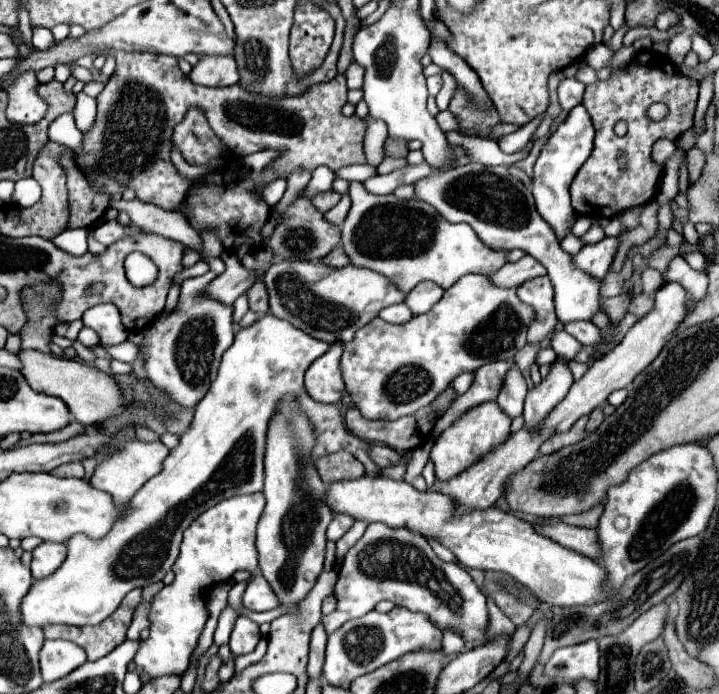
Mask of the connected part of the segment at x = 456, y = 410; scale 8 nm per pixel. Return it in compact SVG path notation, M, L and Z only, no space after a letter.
M490 362L490 364L484 364L478 370L474 370L474 382L472 382L470 390L466 394L458 396L454 400L452 408L436 422L436 426L434 426L436 436L440 436L444 432L444 428L448 428L448 424L454 422L464 410L478 406L482 402L488 402L488 400L496 400L508 368L510 368L510 362Z

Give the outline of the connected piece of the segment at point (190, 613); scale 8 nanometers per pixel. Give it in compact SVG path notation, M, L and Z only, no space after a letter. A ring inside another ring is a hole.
M240 494L228 500L218 502L216 506L208 508L204 514L200 514L184 532L184 540L180 544L180 556L174 562L172 570L176 574L174 582L164 586L152 600L152 626L150 626L150 636L142 640L140 650L134 656L134 662L138 664L138 674L146 674L148 678L158 678L164 674L184 674L190 662L190 654L198 644L198 636L208 620L208 610L204 606L204 592L212 586L226 582L232 578L236 570L248 570L254 572L258 568L258 552L256 552L256 524L258 518L264 510L264 494Z

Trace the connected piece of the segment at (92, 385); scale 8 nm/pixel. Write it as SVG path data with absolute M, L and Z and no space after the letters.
M20 350L16 356L22 362L22 376L26 378L30 388L36 392L42 392L42 394L58 396L60 400L64 400L70 414L80 424L84 424L84 426L100 424L106 418L118 416L122 412L122 408L124 408L122 392L120 392L118 384L104 372L82 364L80 360L56 358L52 354L42 354L38 350Z

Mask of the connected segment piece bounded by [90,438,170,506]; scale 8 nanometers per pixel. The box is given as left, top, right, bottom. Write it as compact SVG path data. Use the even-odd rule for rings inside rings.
M138 438L124 440L122 446L114 454L104 458L96 466L96 470L94 470L92 478L90 478L90 486L96 488L96 490L102 490L102 492L108 492L112 496L114 504L122 506L140 490L140 486L146 480L150 480L154 474L160 472L160 462L164 460L164 456L168 452L170 450L160 440L154 440L154 442L144 442L144 440L138 440Z

